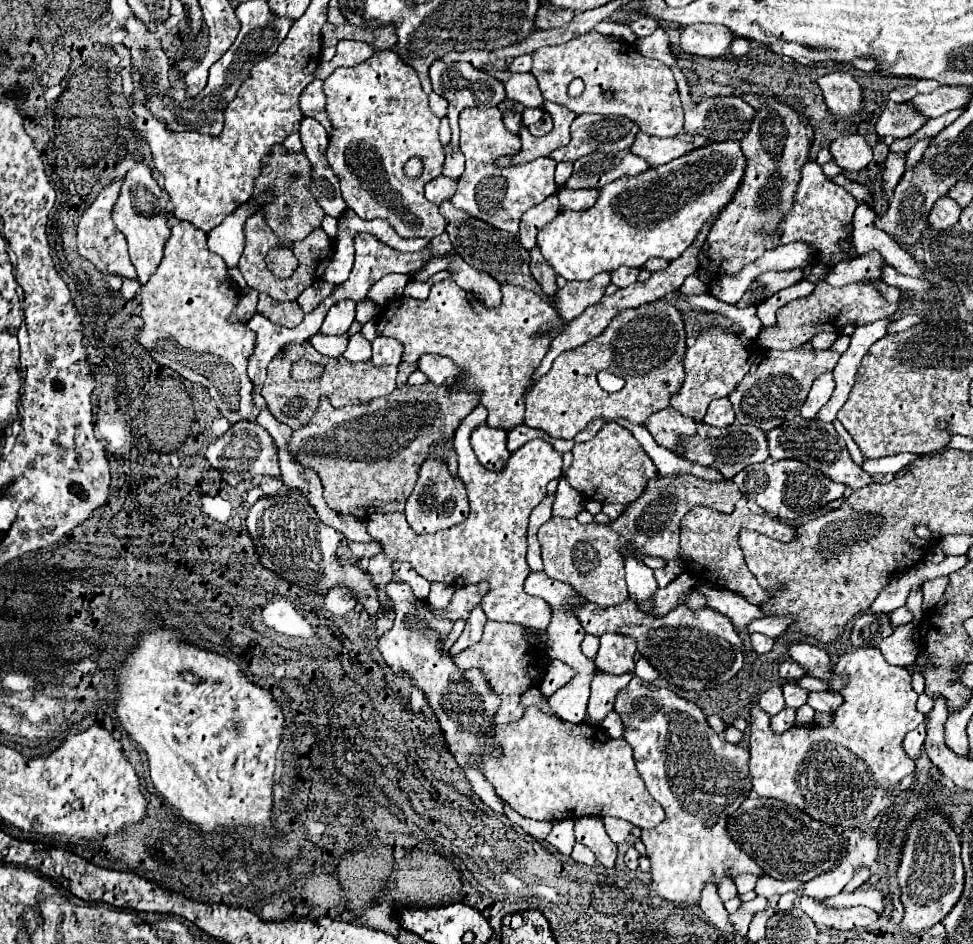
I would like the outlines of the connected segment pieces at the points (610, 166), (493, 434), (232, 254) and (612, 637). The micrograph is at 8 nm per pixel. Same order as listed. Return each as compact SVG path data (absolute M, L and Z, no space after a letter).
M593 152L575 160L573 176L567 180L567 188L601 188L621 176L633 176L651 168L647 160L635 156L633 152Z
M479 424L471 432L471 448L477 454L477 460L489 468L499 470L511 456L507 450L507 432L501 428L493 428L489 424Z
M261 194L255 200L245 202L235 212L231 212L231 216L227 216L223 220L223 224L219 224L217 228L213 228L207 234L209 250L219 254L227 266L237 266L239 256L243 252L243 224L245 224L245 220L253 214L253 208L257 208L259 204L263 204L271 198L273 198L271 194Z
M603 634L601 648L597 652L595 664L607 674L627 674L633 672L633 656L637 651L636 641L625 634Z

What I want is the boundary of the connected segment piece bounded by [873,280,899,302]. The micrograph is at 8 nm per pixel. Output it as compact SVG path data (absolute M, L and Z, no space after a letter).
M879 280L879 282L873 282L877 288L879 288L879 292L883 294L883 298L885 300L889 300L889 302L899 302L899 290L895 288L895 286L889 286L889 284L885 284L883 280Z

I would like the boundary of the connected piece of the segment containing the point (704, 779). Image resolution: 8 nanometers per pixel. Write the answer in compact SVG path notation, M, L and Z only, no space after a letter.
M637 676L619 690L615 712L623 720L623 740L633 748L635 766L649 794L665 810L665 820L659 826L641 830L657 894L671 902L697 904L701 890L709 882L719 884L723 878L739 874L763 876L763 870L727 832L729 814L753 790L749 750L719 738L699 706L667 688L655 688Z

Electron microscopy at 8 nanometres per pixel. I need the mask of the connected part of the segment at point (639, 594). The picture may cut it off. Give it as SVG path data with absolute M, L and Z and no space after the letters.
M623 552L623 560L625 560L625 580L627 580L629 594L637 602L637 606L641 610L649 612L649 608L651 608L649 598L657 590L657 582L655 582L653 570L647 568L641 560L633 558L627 552Z

